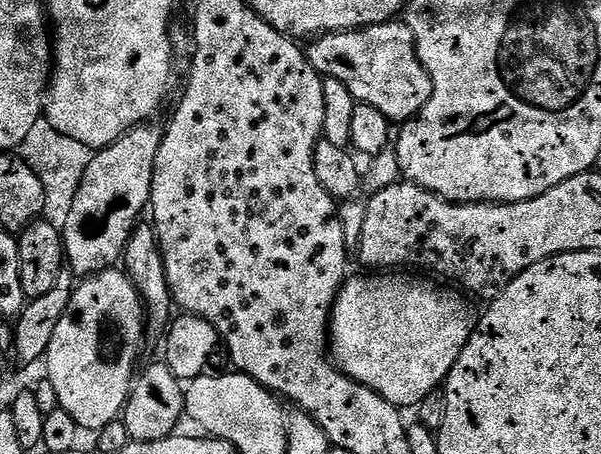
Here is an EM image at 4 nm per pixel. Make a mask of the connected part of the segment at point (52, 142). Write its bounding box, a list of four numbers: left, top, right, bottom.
[16,119,95,231]

